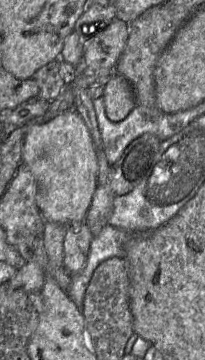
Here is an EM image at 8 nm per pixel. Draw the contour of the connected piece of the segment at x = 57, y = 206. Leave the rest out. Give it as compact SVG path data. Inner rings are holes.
M74 108L47 122L29 124L22 159L36 180L37 203L46 222L67 225L85 220L97 188L98 160L91 134Z

